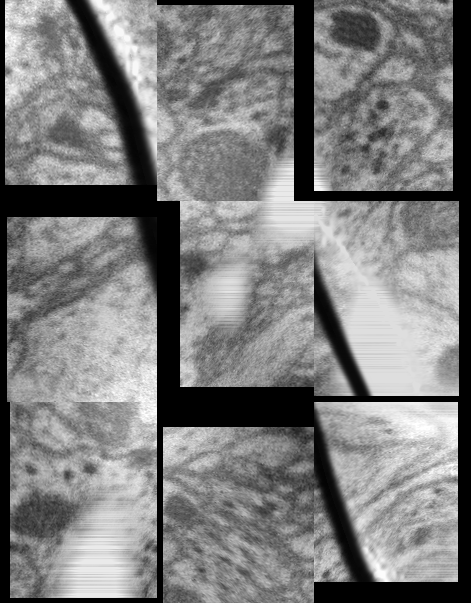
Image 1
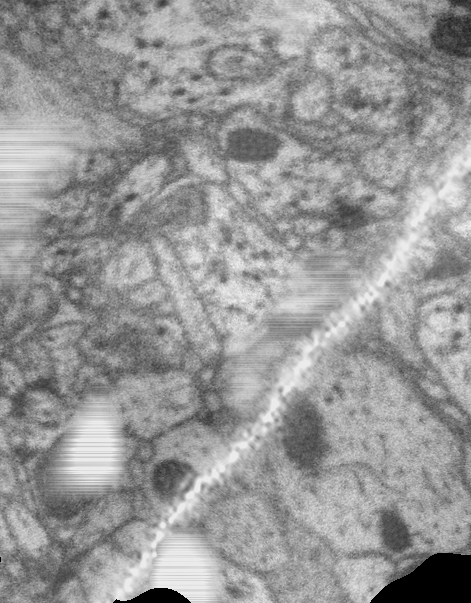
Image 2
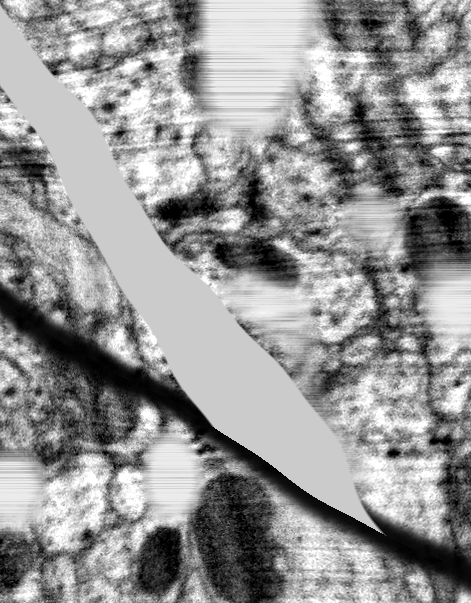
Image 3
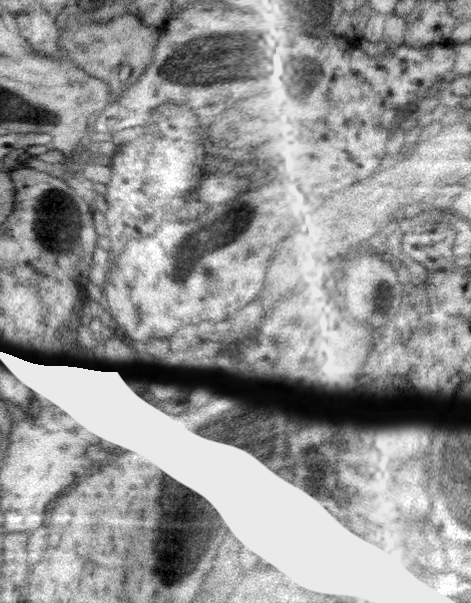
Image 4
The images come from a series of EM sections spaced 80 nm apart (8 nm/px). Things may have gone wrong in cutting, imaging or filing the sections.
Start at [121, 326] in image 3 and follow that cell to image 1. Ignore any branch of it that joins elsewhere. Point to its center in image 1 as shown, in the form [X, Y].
[398, 67]

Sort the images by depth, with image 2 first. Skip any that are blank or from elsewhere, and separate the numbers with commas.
2, 1, 4, 3

